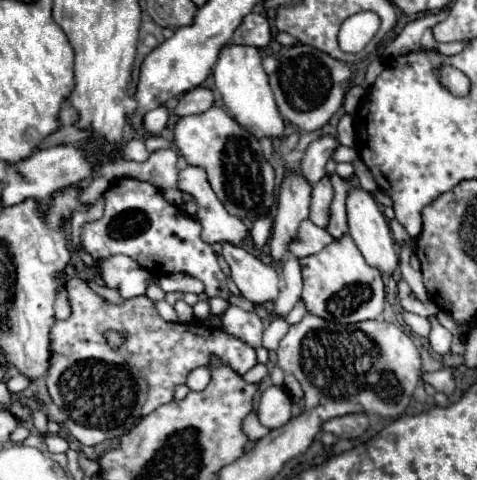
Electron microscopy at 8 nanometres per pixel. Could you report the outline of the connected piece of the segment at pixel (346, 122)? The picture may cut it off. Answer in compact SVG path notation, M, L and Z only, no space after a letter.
M344 115L338 123L338 141L346 147L356 147L356 133L354 133L354 119L352 115Z

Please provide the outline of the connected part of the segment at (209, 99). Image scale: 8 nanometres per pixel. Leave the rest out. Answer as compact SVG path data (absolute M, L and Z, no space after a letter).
M196 87L188 93L184 93L184 97L180 99L180 103L176 105L174 113L178 117L184 117L184 115L196 115L196 113L204 113L208 111L208 107L212 107L216 103L216 95L212 89L206 89L206 87Z

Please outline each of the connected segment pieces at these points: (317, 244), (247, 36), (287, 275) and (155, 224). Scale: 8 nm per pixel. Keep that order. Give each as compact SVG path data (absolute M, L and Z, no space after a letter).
M304 219L304 223L300 223L298 227L298 237L292 239L288 249L296 257L308 257L312 253L318 253L322 247L326 247L332 241L334 239L322 227L316 227L312 221Z
M248 13L240 27L236 29L232 43L238 45L252 45L252 47L266 47L272 41L272 31L270 31L270 23L264 15L260 13Z
M290 257L290 259L284 263L284 269L282 269L282 289L280 289L278 299L274 301L272 317L274 317L274 319L286 317L286 315L292 311L292 307L298 303L300 293L302 293L300 263L298 263L296 257Z
M122 177L104 193L104 215L98 221L82 225L80 243L96 259L106 259L116 253L128 255L156 277L186 273L204 283L208 297L228 299L226 275L212 247L200 239L200 231L200 223L168 203L152 183Z

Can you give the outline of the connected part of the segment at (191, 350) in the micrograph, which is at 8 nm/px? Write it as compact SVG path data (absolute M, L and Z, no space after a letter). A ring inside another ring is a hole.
M68 279L72 317L54 323L50 331L50 367L46 387L52 401L66 413L68 433L82 445L96 445L122 437L156 407L170 403L174 387L184 383L196 367L208 367L212 355L222 357L232 371L244 375L256 361L256 351L240 339L196 323L164 321L148 297L132 297L124 303L108 303L94 293L84 279ZM106 329L126 329L128 339L116 351L106 343Z

